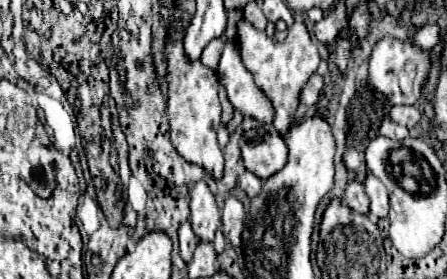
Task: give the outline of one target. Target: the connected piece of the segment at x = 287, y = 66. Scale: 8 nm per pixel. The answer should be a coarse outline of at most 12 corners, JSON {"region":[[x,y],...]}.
{"region":[[247,19],[237,23],[243,65],[273,103],[283,133],[301,87],[321,61],[295,21],[273,41]]}

